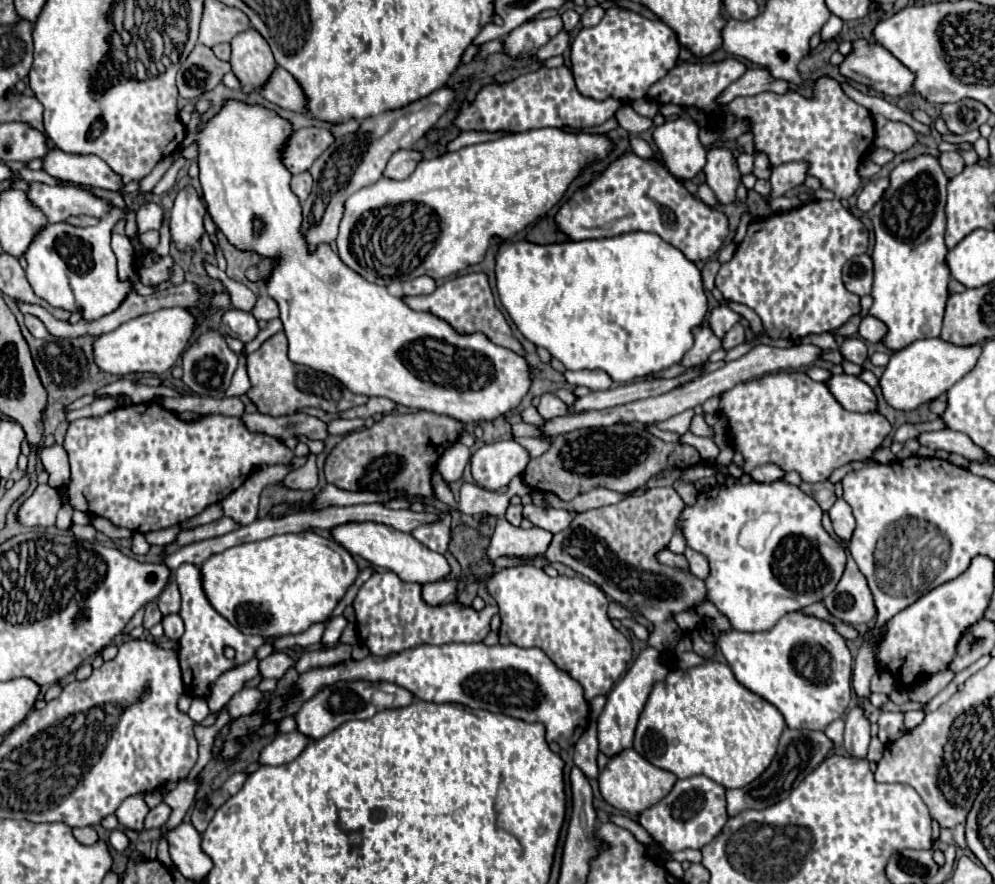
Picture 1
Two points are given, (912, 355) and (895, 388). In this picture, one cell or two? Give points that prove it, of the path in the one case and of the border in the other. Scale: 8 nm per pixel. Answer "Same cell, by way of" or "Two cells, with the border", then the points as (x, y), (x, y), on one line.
Same cell, by way of (902, 381)

